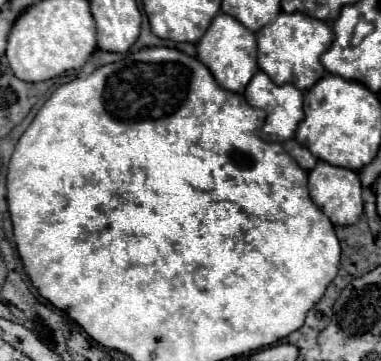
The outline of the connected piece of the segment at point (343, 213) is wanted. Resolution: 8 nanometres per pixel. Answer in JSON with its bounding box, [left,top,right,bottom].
[309,162,363,224]

